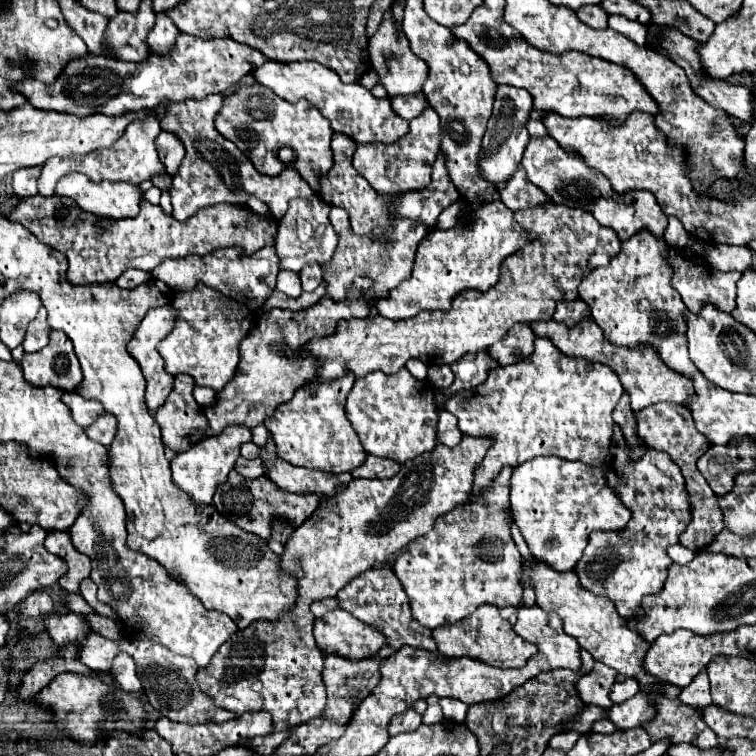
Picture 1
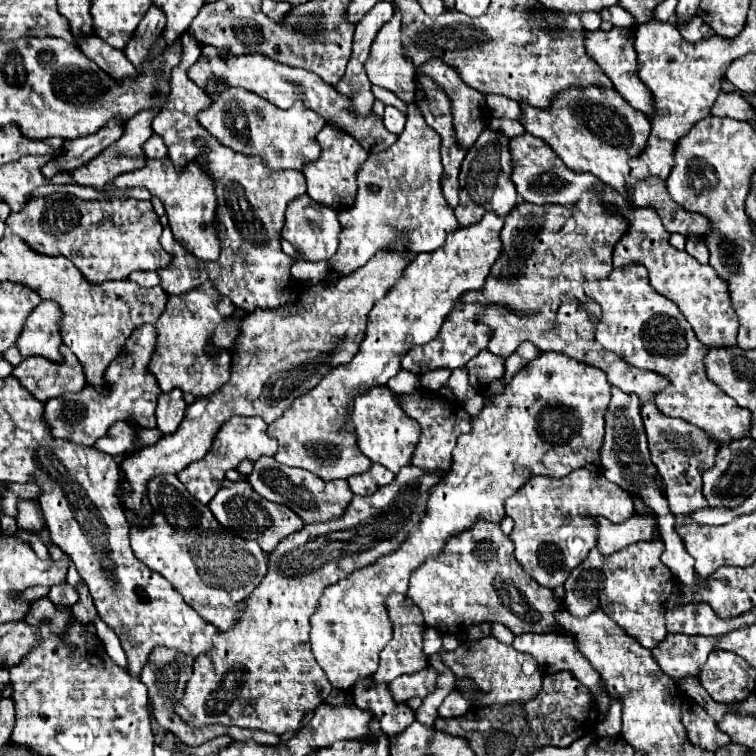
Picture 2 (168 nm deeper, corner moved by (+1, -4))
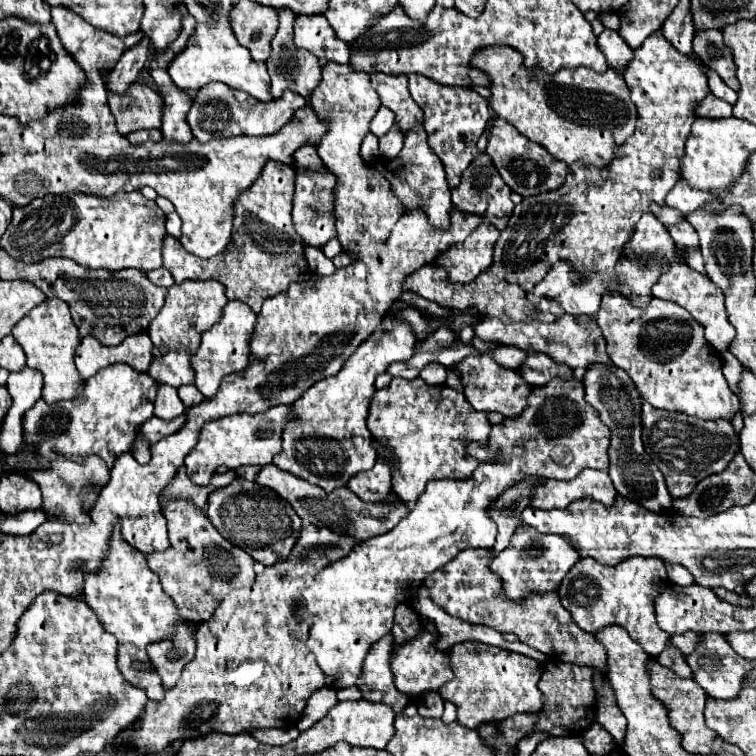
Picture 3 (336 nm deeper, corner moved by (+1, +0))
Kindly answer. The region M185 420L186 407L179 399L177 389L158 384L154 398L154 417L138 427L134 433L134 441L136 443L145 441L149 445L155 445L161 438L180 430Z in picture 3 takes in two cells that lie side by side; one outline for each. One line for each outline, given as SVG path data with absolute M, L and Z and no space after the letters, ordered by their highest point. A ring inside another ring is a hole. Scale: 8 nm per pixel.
M158 384L156 398L154 398L154 417L169 421L181 417L184 413L186 413L186 407L179 399L177 389Z
M186 413L169 421L157 417L150 418L148 422L144 422L138 427L138 430L134 433L134 441L136 443L145 441L149 445L155 445L161 438L166 438L166 436L180 430L185 420Z

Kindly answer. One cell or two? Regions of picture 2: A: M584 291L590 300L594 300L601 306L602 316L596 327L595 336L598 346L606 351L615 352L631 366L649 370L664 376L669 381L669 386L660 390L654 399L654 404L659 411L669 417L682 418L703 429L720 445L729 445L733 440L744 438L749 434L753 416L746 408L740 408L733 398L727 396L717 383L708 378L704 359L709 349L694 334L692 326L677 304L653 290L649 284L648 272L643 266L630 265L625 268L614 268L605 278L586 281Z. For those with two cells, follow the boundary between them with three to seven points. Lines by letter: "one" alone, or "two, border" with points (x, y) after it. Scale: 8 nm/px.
A: one

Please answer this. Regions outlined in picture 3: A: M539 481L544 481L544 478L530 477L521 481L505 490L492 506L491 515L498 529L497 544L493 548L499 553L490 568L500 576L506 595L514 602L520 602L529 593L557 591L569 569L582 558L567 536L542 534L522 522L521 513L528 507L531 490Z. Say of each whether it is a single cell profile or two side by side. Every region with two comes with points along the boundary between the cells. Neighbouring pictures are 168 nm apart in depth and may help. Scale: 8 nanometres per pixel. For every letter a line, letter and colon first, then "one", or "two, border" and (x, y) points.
A: two, border (521, 521), (516, 525), (509, 543), (499, 552)

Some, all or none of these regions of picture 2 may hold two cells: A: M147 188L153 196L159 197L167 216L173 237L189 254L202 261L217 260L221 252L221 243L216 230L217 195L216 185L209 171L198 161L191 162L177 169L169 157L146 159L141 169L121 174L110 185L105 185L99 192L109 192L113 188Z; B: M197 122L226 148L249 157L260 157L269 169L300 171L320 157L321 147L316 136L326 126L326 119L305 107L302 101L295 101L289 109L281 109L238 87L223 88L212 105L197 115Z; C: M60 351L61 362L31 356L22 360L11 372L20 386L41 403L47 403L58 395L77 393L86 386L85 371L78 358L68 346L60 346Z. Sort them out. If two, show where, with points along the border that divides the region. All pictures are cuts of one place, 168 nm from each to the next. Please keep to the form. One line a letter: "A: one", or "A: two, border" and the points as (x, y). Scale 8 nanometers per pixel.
A: one
B: one
C: one

